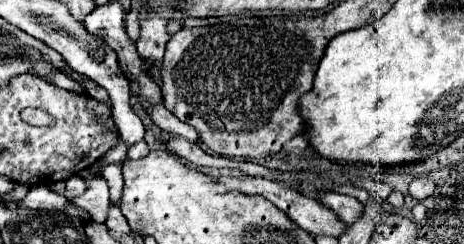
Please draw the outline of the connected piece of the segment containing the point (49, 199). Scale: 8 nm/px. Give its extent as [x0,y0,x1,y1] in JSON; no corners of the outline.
[17,186,67,210]

